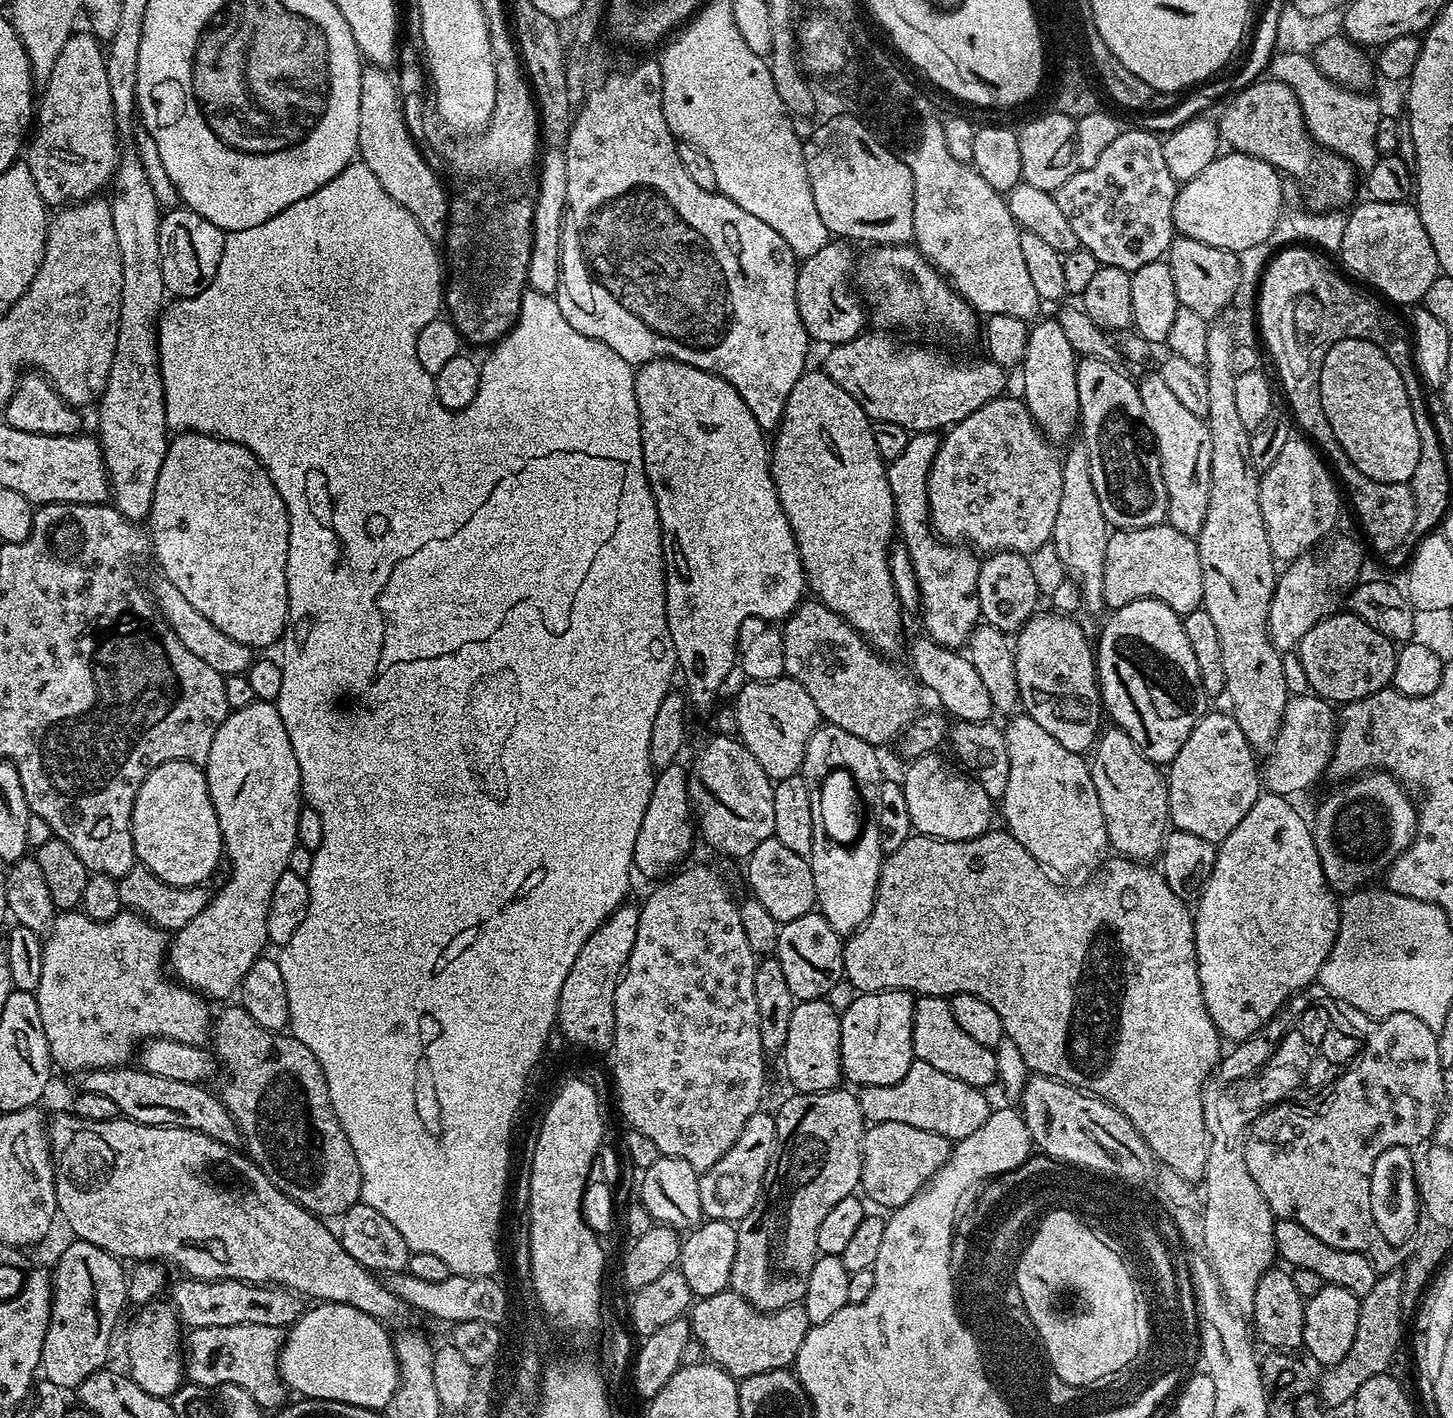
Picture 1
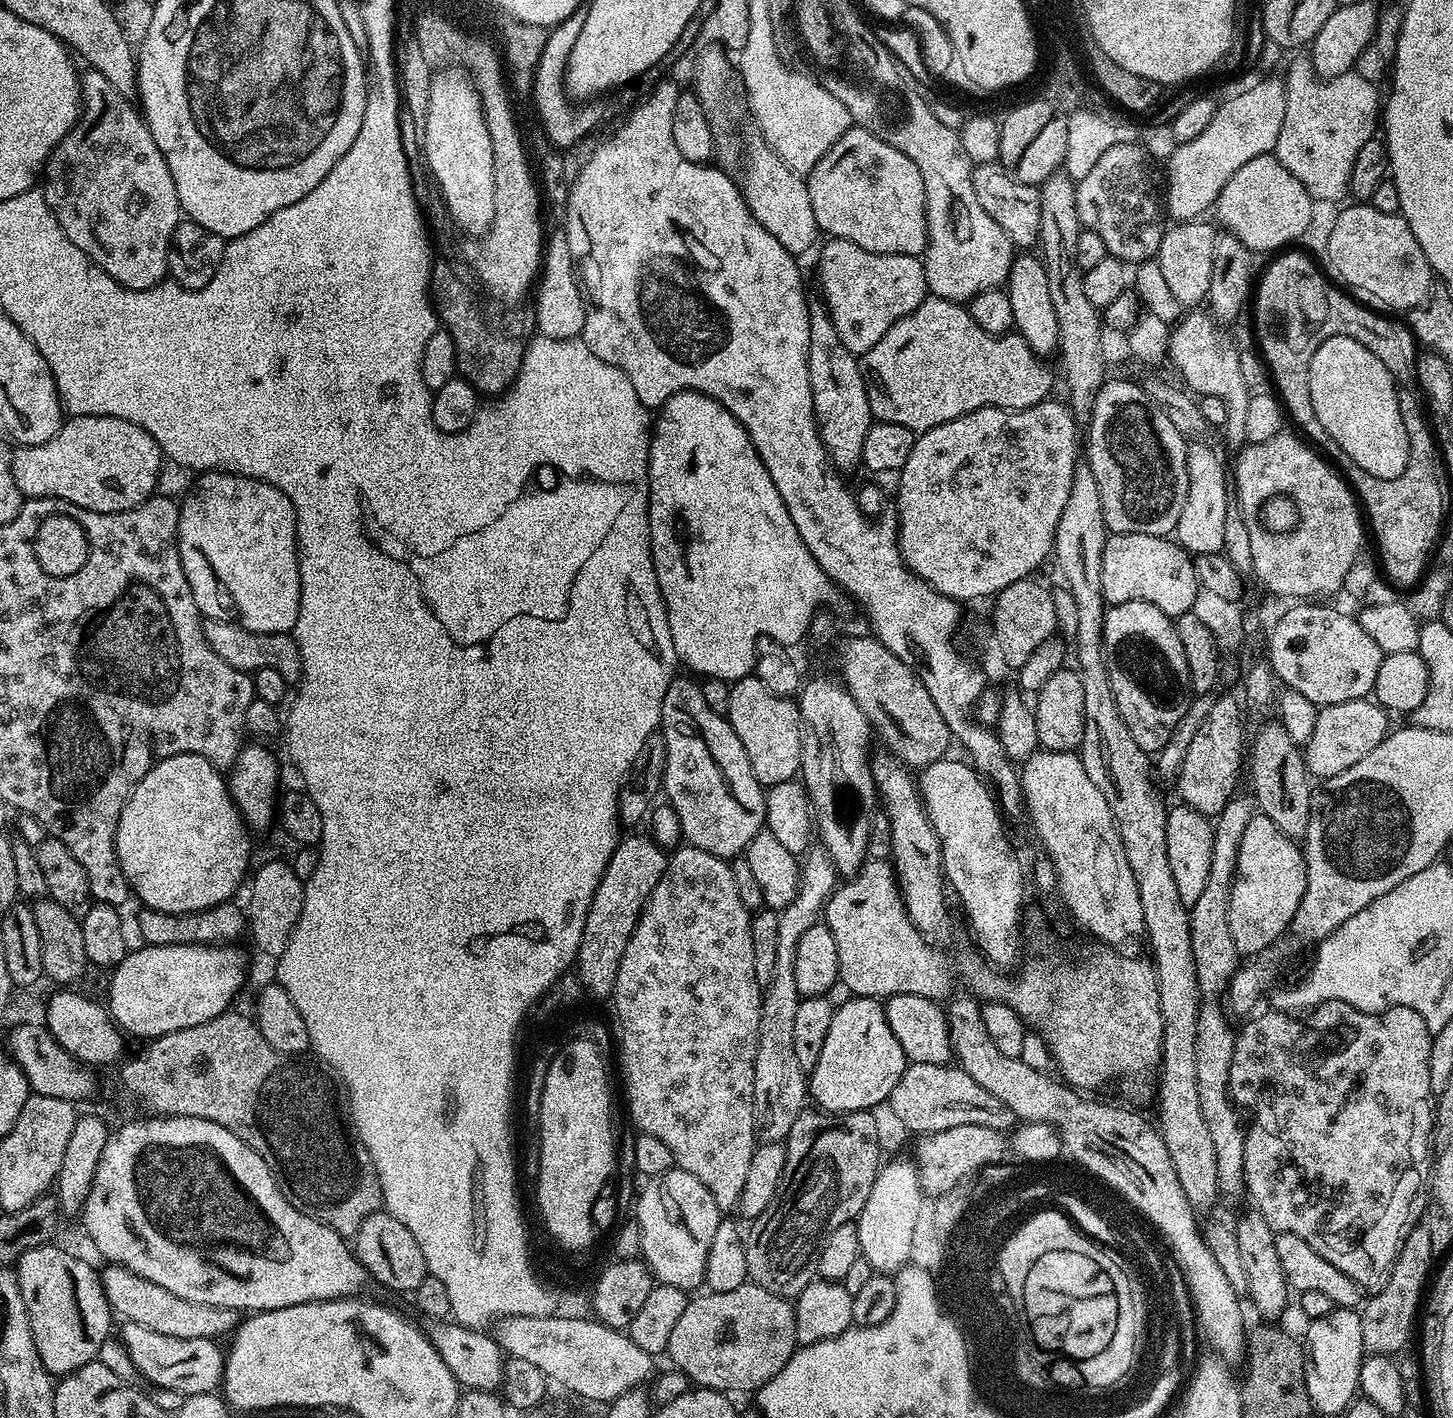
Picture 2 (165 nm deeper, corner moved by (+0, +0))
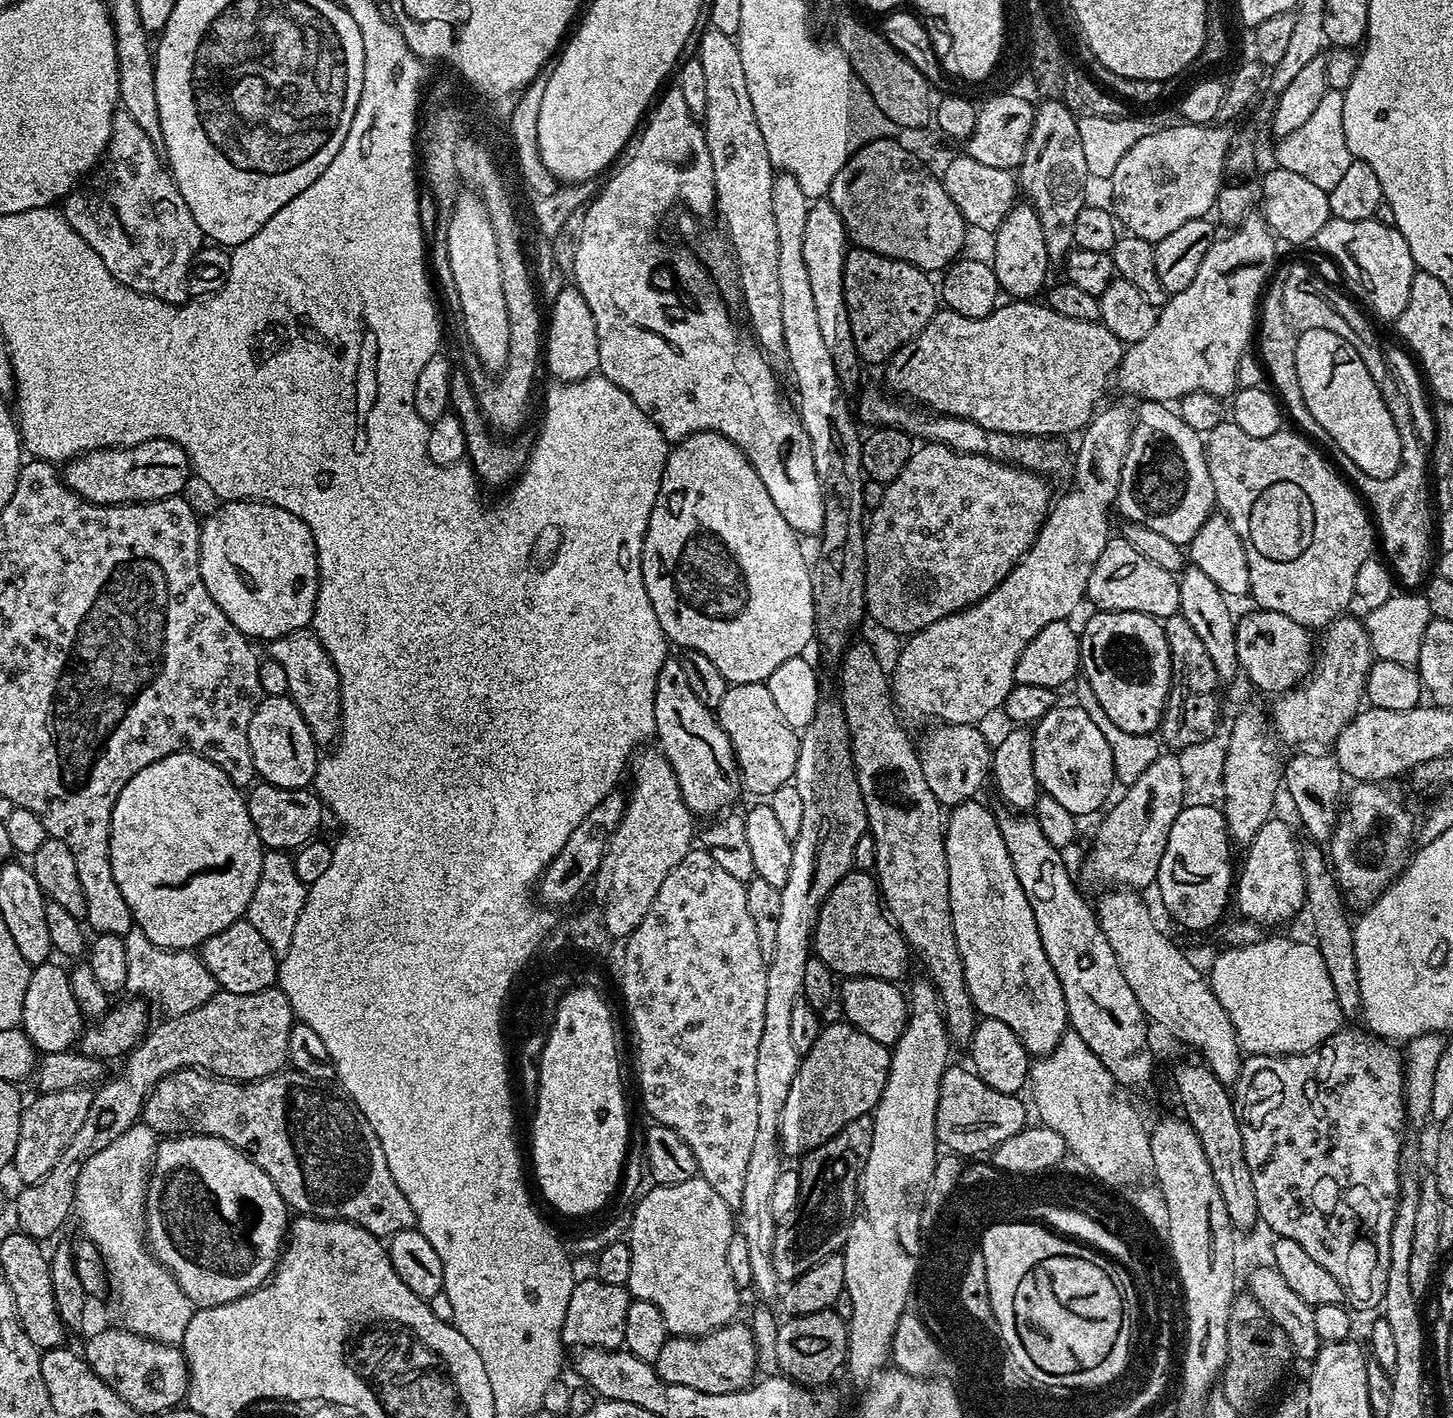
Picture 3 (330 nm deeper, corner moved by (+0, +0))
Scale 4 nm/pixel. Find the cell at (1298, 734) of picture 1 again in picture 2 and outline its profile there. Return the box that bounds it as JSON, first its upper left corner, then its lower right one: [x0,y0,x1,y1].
[1302,698,1389,778]

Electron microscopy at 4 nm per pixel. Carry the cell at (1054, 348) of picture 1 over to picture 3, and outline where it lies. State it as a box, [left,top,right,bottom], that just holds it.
[990,203,1050,298]

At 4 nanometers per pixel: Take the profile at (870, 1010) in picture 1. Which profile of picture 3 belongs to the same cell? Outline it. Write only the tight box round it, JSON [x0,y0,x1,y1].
[780,1022,892,1157]

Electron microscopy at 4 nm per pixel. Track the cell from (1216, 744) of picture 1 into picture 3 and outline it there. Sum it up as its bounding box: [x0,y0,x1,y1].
[1178,566,1241,682]

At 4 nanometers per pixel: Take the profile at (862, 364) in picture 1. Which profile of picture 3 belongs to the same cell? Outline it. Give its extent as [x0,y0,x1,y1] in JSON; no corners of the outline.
[883,298,1125,438]

